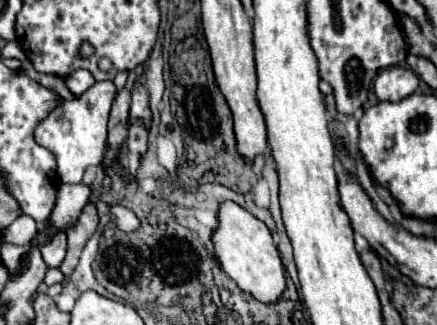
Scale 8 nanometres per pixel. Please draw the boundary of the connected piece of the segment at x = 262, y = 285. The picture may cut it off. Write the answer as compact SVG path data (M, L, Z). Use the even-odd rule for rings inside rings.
M224 201L218 207L218 227L212 231L214 255L218 259L220 269L246 293L254 295L262 303L274 303L282 295L286 281L284 281L284 267L280 253L272 243L272 233L268 227L258 221L252 213L236 205L234 201Z

